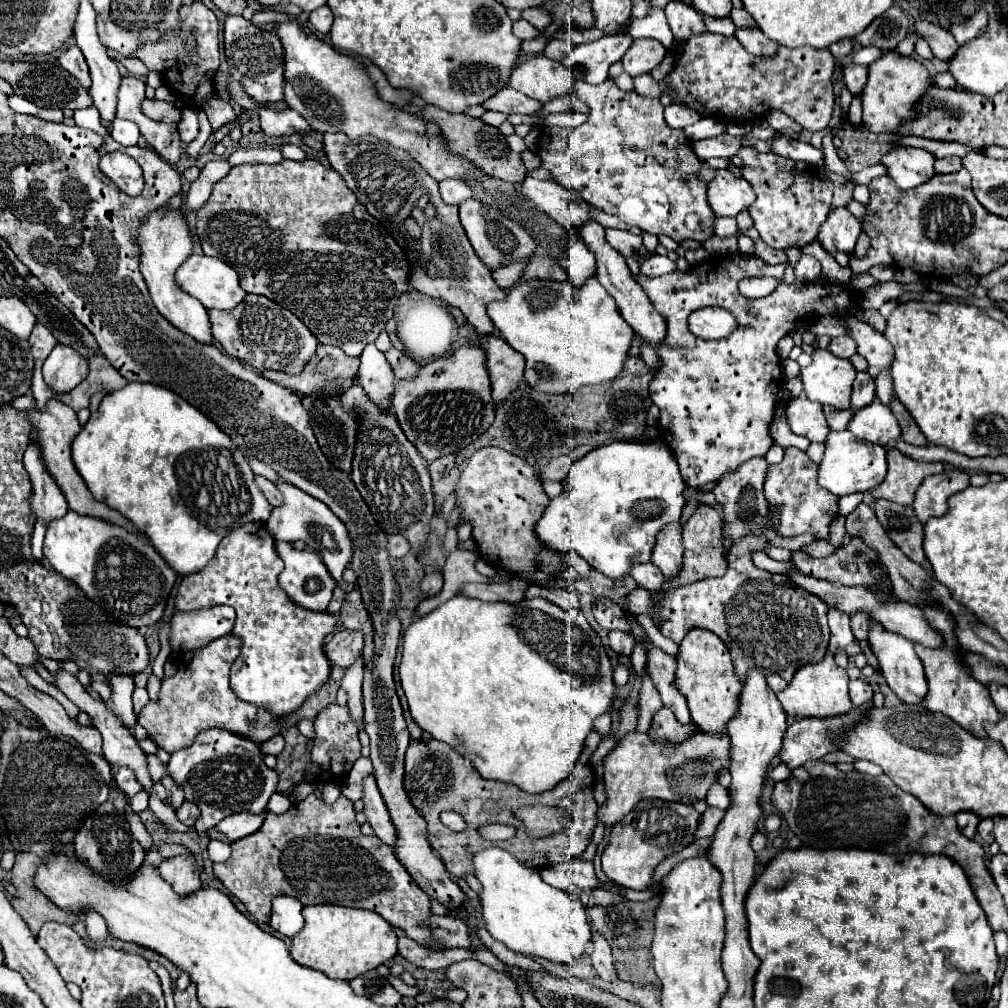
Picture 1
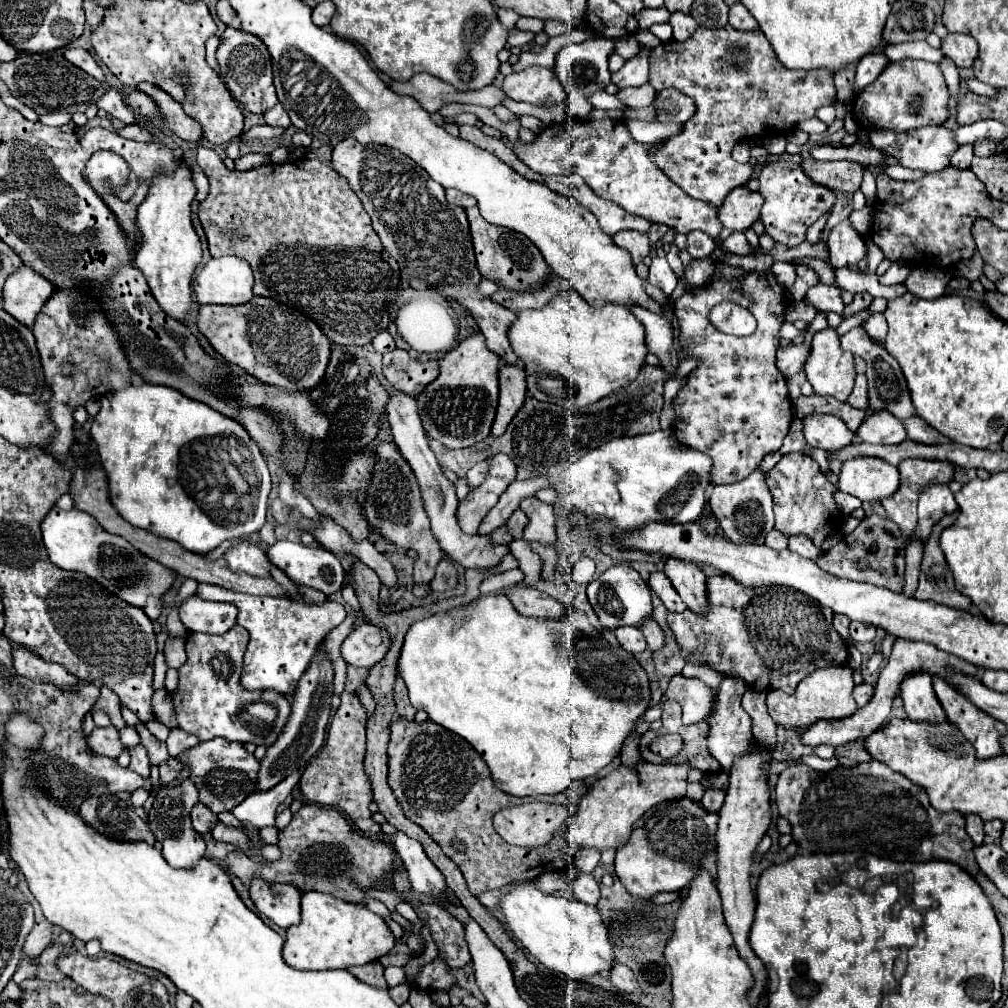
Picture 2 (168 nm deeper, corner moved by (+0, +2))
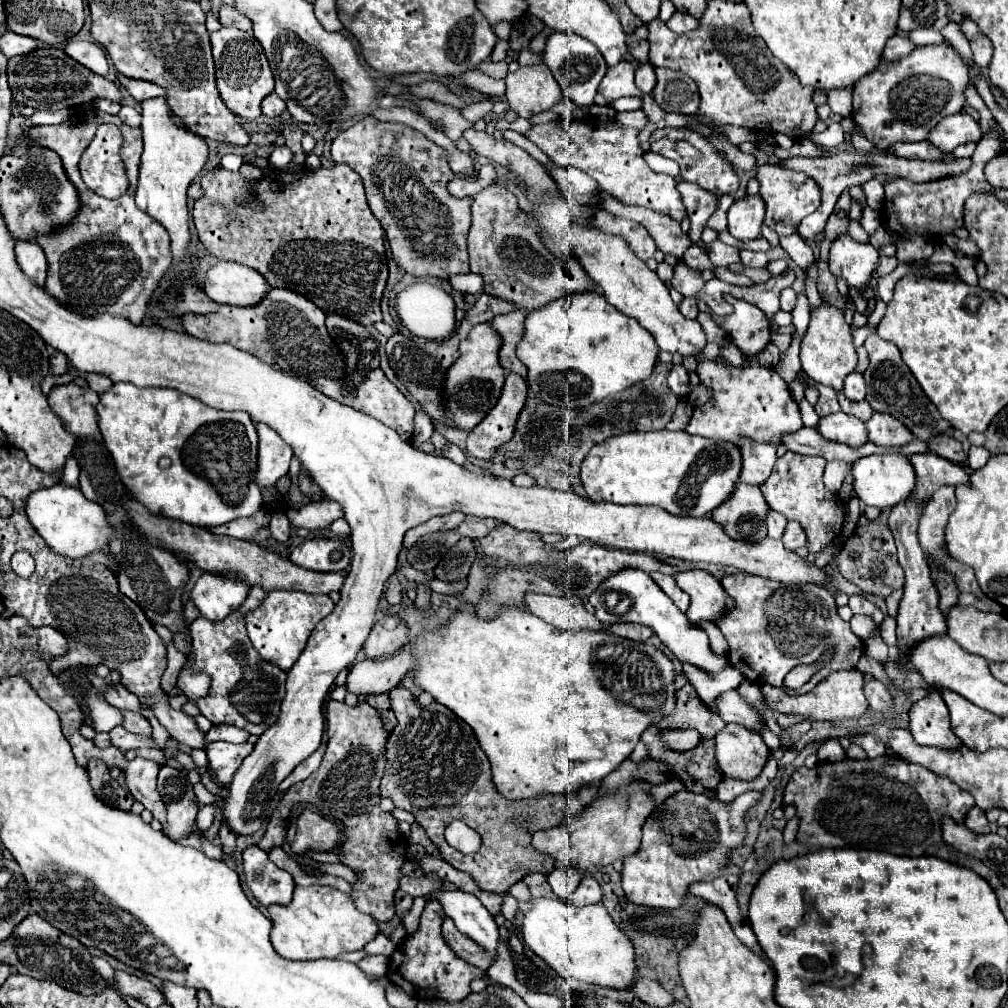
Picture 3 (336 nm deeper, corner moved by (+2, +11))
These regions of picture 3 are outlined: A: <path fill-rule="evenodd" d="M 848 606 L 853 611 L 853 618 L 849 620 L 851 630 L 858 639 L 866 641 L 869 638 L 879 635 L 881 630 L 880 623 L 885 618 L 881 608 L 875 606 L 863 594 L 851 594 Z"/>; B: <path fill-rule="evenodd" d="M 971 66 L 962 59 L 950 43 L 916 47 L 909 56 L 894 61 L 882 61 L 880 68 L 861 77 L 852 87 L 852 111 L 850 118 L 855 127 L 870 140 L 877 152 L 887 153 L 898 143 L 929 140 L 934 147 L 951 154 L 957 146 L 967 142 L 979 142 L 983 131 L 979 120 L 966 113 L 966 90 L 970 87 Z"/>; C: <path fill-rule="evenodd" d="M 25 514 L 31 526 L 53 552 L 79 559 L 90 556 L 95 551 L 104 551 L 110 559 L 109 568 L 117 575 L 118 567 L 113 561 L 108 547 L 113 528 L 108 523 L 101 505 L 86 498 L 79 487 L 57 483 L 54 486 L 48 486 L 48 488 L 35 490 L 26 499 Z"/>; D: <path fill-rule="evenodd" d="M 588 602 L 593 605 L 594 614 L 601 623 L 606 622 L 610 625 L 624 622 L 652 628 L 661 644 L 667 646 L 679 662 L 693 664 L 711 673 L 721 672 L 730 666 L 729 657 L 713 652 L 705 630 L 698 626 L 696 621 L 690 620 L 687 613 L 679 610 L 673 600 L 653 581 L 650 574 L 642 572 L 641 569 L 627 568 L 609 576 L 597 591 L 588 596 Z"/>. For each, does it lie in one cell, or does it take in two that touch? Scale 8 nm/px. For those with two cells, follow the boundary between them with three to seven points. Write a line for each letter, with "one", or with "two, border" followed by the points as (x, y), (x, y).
A: two, border (853, 615), (869, 615), (879, 623)
B: two, border (964, 110), (945, 116), (929, 132), (926, 139)
C: one
D: one

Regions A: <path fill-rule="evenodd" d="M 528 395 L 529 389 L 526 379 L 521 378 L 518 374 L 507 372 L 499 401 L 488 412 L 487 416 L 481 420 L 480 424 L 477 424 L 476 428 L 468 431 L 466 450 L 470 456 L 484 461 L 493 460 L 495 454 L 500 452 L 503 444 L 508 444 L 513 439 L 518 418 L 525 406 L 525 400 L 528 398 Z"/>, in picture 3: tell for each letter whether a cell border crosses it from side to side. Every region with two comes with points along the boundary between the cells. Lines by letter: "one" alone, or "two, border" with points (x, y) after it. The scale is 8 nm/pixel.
A: one

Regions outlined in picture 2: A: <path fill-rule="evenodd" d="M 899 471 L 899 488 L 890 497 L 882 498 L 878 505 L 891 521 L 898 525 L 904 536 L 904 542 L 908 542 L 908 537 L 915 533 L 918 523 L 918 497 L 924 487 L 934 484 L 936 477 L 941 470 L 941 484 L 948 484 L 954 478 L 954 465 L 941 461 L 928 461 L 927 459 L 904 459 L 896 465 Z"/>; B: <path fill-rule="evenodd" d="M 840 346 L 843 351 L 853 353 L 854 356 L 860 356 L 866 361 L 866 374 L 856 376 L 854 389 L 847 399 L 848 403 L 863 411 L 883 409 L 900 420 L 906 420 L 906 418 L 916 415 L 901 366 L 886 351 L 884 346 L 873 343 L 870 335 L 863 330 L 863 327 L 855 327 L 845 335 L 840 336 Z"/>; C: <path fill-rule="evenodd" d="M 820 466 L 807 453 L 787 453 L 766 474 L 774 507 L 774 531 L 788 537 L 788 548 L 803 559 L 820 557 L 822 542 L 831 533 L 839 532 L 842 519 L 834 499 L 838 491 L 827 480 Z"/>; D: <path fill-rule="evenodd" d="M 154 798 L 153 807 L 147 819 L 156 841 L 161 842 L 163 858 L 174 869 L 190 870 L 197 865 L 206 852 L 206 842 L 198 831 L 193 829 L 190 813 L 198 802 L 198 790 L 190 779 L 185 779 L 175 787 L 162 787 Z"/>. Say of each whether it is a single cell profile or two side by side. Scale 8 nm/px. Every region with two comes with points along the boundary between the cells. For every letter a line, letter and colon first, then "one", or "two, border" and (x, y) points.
A: one
B: two, border (866, 374), (867, 392), (868, 409)
C: two, border (788, 537), (795, 534), (805, 534), (819, 546)
D: one

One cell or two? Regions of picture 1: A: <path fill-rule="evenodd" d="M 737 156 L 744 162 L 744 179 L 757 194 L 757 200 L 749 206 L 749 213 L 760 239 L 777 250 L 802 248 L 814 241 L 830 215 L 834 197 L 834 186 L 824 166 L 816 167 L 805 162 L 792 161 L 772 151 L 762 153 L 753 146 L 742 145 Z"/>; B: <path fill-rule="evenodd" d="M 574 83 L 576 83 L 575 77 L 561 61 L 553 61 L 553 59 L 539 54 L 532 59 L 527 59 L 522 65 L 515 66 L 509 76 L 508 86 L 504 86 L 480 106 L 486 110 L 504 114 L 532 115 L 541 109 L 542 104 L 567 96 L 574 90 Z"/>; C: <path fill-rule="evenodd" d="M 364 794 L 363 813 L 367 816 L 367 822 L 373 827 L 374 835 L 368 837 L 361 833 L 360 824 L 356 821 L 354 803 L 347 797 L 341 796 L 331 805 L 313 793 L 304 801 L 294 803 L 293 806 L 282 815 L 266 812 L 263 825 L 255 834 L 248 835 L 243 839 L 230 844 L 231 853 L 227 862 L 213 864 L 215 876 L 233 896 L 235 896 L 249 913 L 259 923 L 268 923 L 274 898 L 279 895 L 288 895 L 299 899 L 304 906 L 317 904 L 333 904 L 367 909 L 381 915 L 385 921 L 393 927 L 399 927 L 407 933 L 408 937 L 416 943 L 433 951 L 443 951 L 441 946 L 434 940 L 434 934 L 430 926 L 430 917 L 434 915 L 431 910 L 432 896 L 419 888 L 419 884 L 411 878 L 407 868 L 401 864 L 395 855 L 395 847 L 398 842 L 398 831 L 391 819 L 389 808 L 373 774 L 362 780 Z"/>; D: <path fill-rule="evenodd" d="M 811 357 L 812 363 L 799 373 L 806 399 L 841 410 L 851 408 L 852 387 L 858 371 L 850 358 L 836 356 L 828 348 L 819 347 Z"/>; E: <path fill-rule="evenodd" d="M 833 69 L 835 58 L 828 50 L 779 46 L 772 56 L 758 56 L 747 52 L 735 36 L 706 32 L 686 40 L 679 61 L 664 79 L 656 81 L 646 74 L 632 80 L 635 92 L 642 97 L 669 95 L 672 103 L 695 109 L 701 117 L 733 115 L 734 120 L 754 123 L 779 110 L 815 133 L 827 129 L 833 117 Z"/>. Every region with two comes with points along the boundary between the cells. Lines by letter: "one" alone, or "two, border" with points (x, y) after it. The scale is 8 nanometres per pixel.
A: one
B: two, border (507, 86), (535, 98), (541, 104)
C: two, border (374, 835), (384, 842), (394, 849)
D: one
E: one

